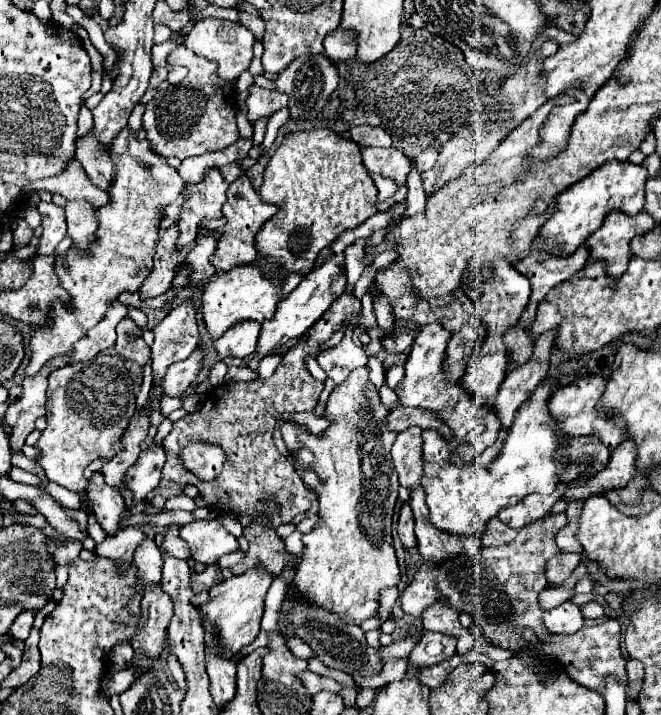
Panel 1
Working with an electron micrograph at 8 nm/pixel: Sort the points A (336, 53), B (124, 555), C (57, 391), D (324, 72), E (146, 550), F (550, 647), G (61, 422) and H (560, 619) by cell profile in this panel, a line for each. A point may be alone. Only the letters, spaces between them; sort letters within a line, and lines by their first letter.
A
B
C G
D
E
F
H

